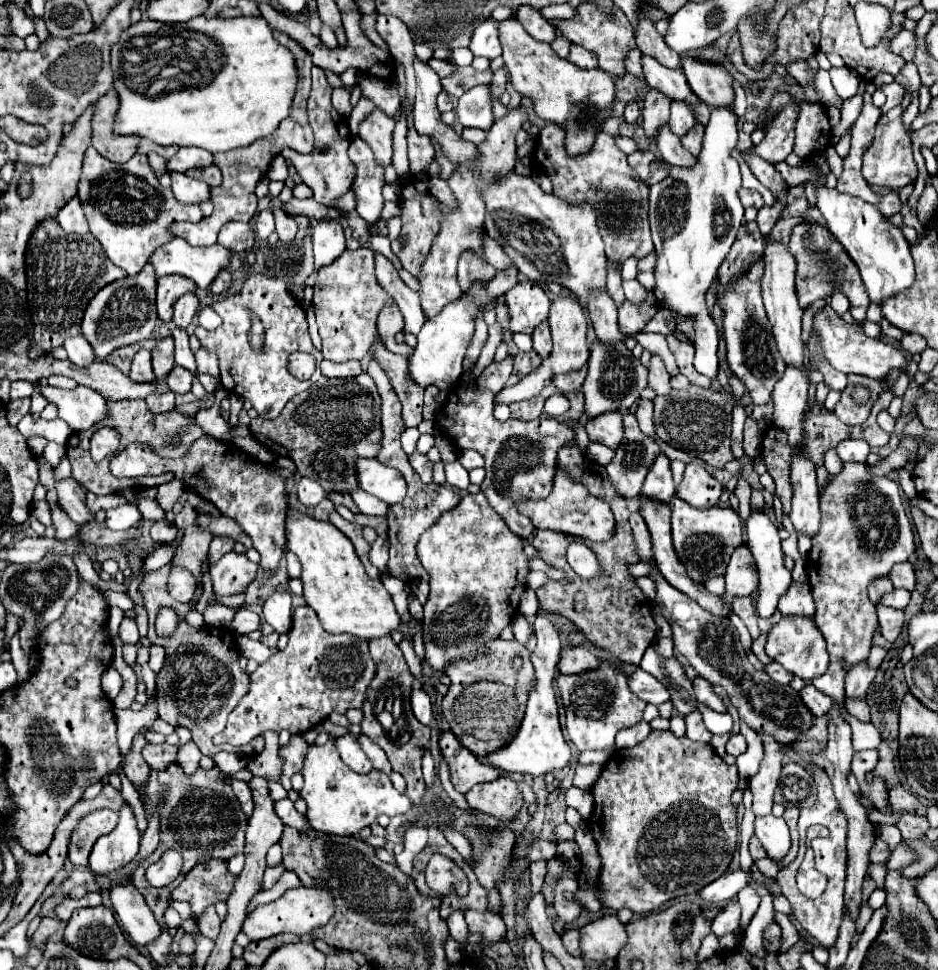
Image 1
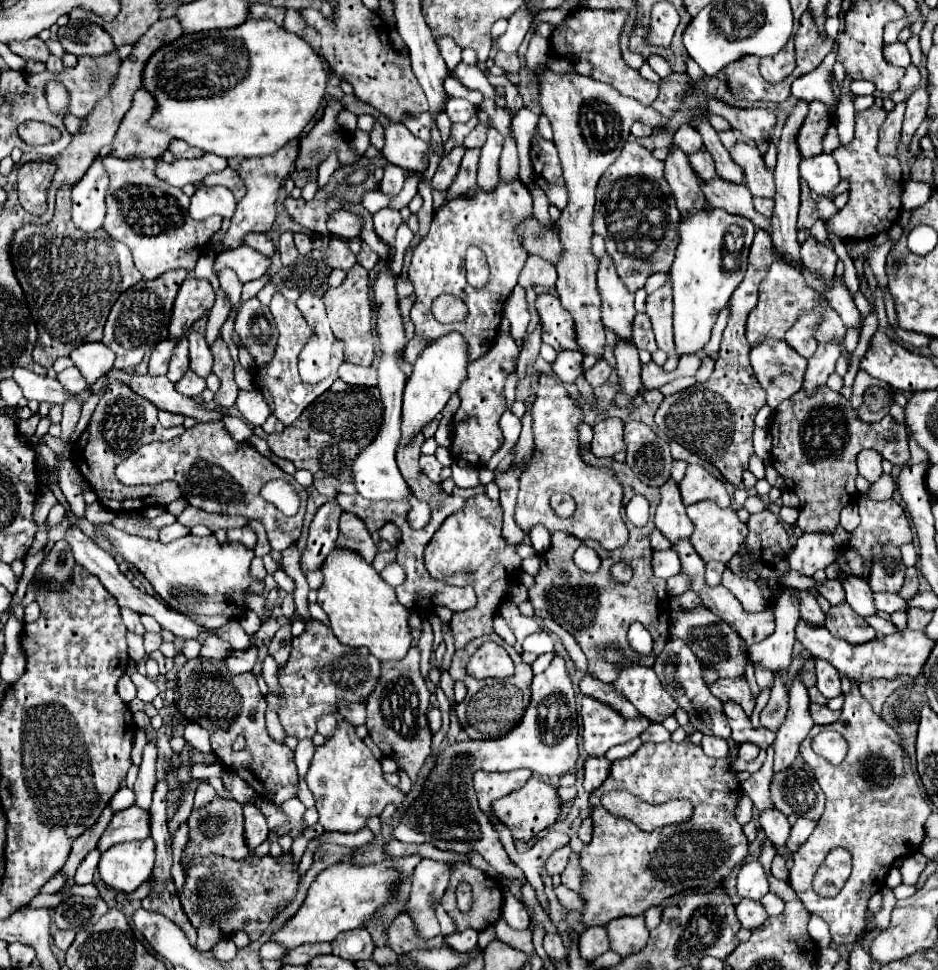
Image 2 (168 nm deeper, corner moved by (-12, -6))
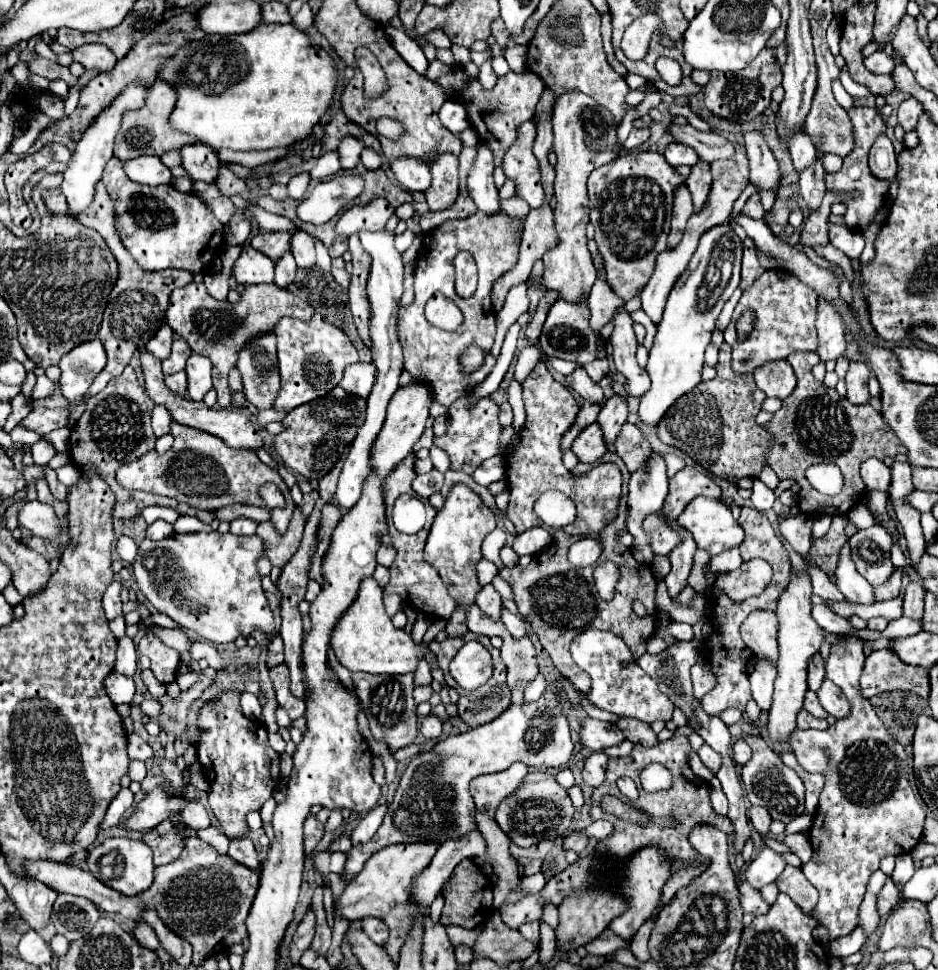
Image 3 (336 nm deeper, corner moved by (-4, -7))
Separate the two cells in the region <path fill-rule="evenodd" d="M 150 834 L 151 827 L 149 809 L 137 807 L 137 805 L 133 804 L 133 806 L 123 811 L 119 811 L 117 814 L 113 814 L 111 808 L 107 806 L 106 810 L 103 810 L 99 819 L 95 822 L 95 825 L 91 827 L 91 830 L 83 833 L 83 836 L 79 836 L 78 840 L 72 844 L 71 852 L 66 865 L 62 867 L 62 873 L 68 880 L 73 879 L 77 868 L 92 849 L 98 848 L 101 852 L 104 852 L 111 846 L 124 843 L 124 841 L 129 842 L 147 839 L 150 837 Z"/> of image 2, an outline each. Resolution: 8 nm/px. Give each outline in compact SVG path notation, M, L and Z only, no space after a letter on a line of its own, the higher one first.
M134 805L114 814L98 841L98 849L107 851L111 846L150 837L150 810Z
M108 806L103 810L95 825L91 827L83 836L79 836L78 840L72 844L70 855L67 859L66 865L62 867L62 873L68 880L73 879L77 868L85 859L86 855L92 849L98 848L98 841L100 841L103 832L107 829L109 822L112 821L114 814Z

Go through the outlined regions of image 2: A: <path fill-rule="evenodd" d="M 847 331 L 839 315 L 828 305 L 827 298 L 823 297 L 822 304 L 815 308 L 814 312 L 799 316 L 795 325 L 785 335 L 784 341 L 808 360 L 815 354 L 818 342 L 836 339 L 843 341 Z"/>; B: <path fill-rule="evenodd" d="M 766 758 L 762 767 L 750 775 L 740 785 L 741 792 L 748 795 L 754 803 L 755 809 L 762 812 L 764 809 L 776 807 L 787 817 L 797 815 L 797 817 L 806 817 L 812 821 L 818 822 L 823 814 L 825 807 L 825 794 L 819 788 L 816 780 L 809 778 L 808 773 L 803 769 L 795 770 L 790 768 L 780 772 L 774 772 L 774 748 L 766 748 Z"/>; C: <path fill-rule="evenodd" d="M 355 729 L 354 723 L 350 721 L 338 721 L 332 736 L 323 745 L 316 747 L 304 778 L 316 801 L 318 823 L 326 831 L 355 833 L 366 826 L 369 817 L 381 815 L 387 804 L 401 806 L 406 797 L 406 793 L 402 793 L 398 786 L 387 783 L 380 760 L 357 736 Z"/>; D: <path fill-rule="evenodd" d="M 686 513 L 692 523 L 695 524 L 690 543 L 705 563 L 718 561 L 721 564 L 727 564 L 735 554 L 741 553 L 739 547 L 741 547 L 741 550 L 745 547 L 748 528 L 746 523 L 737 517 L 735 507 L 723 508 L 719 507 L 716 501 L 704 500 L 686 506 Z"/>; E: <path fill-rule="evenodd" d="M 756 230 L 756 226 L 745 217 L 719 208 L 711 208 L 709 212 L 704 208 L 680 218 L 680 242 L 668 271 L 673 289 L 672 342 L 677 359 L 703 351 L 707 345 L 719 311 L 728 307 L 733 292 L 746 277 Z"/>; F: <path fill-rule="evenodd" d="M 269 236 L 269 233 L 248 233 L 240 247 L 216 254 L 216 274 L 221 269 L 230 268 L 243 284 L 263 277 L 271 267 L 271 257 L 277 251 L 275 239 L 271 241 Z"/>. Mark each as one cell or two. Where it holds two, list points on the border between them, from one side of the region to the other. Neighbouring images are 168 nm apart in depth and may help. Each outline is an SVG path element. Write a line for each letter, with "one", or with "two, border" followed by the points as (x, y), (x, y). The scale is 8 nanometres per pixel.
A: two, border (827, 304), (823, 306), (819, 322), (812, 334), (817, 342)
B: two, border (774, 772), (769, 784), (769, 797), (773, 806)
C: one
D: one
E: one
F: two, border (244, 244), (253, 246), (270, 258)

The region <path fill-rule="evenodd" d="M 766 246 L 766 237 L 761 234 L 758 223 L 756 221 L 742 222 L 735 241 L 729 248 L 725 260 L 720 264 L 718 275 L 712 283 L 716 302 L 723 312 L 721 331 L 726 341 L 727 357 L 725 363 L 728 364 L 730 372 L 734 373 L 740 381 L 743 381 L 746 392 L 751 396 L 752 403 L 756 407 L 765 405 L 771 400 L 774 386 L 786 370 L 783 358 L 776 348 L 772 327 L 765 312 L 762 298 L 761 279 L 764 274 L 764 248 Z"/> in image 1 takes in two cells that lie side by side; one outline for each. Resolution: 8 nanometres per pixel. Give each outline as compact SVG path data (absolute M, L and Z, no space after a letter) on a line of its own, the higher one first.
M742 222L728 255L720 264L716 279L725 285L738 275L745 274L751 263L756 262L758 257L764 254L766 246L766 237L761 234L758 223Z
M764 254L746 269L745 274L738 275L729 283L722 285L718 279L712 283L712 291L716 295L716 302L722 309L722 334L726 341L727 357L730 372L746 387L752 403L759 407L771 400L771 394L777 381L786 370L783 358L776 348L771 324L764 309L761 279L764 274Z

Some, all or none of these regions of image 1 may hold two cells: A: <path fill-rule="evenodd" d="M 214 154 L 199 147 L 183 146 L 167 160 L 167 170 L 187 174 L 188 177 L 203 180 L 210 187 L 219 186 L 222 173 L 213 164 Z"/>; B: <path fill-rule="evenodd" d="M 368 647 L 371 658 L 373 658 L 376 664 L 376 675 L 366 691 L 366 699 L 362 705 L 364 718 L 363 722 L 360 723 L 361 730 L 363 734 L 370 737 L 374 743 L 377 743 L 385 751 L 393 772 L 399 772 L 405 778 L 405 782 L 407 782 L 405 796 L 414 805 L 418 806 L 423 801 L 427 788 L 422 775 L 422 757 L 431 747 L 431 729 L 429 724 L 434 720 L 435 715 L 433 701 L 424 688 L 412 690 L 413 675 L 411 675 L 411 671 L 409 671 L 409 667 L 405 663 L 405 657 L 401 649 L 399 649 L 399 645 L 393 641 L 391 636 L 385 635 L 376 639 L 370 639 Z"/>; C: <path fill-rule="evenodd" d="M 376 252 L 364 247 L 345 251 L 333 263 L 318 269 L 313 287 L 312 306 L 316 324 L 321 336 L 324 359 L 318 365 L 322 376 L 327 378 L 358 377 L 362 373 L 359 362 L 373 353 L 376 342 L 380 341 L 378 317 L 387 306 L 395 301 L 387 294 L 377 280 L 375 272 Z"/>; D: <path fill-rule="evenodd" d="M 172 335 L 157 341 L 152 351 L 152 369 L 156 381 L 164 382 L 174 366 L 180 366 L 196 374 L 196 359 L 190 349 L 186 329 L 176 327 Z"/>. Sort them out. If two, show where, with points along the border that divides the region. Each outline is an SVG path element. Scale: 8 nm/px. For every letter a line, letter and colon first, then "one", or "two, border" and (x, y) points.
A: two, border (212, 164), (190, 168), (186, 173)
B: two, border (412, 690), (409, 695), (412, 713), (421, 723), (428, 726)
C: two, border (324, 358), (336, 362), (350, 359), (359, 361)
D: two, border (172, 335), (173, 361), (175, 365)

